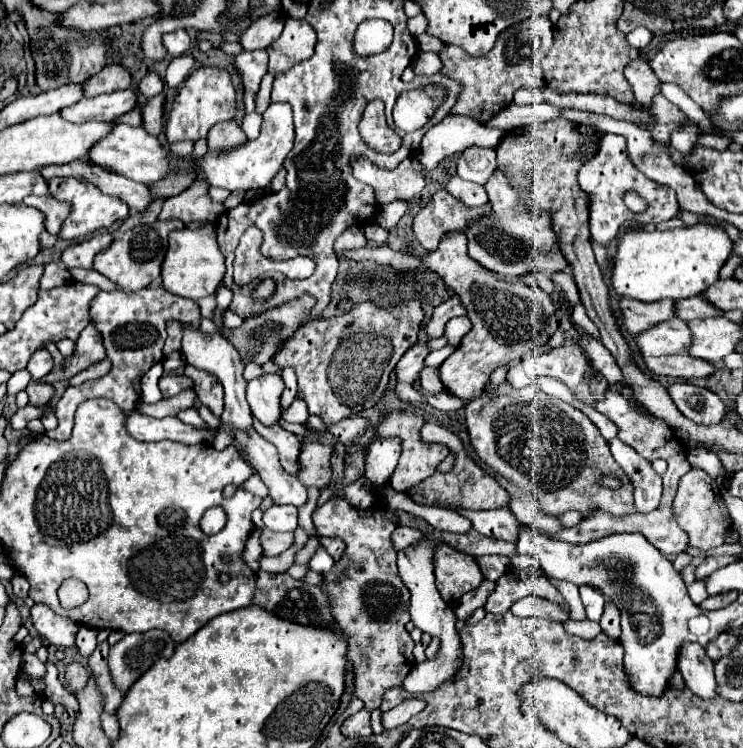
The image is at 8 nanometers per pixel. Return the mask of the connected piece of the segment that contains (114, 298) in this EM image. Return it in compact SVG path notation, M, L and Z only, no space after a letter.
M142 289L138 293L126 291L100 291L90 305L90 321L96 325L102 335L102 343L106 347L108 359L112 361L112 369L108 375L96 381L88 381L78 387L68 387L60 401L56 403L58 429L46 433L50 439L66 441L72 433L76 407L88 399L104 397L114 401L122 411L132 411L140 399L140 377L162 359L162 347L166 341L166 323L170 319L184 319L186 323L200 325L200 309L196 303L170 295L164 289Z

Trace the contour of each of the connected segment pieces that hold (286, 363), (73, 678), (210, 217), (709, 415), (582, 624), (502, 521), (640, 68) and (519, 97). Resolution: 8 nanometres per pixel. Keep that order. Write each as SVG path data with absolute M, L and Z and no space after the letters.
M406 297L398 303L382 301L364 301L354 305L348 313L332 317L332 319L320 319L302 325L282 347L280 353L272 359L278 367L294 367L298 377L298 397L306 401L308 413L318 415L324 419L326 425L338 423L346 417L354 417L364 409L376 407L382 399L390 373L394 371L396 363L402 359L406 349L410 349L418 341L418 331L422 329L424 311L418 297Z
M72 663L66 667L66 679L68 679L68 689L76 695L88 683L88 671L80 663Z
M194 181L184 193L168 197L162 205L158 219L180 219L184 223L192 221L216 221L224 211L222 203L214 203L208 195L210 185L206 181Z
M688 383L672 385L668 389L668 393L670 393L672 401L676 403L676 407L680 409L680 413L684 417L688 417L690 421L700 423L700 425L722 423L726 405L716 393L712 393L704 387L688 385Z
M584 619L584 621L564 621L562 625L564 625L564 629L566 629L568 633L578 635L578 637L582 637L582 639L592 639L592 637L596 637L596 633L602 631L598 623L592 623L592 621L588 621L588 619Z
M508 507L502 509L490 509L490 511L470 511L470 509L458 509L462 517L466 517L472 523L472 529L486 535L486 537L498 537L510 543L516 543L518 537L518 521L514 513Z
M642 59L630 61L628 67L624 69L624 77L628 79L628 83L632 87L632 93L634 93L634 97L636 97L638 103L646 105L646 103L652 101L652 97L656 93L660 93L660 89L658 89L658 85L660 85L658 77L652 73L650 65L644 63Z
M524 87L524 89L516 89L516 97L514 97L514 103L516 105L531 105L535 102L543 102L543 98L539 99L537 94L534 94L531 89Z

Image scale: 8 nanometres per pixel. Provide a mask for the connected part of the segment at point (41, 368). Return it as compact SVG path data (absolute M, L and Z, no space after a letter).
M38 349L32 357L30 357L30 363L28 363L28 371L32 375L32 379L42 379L46 373L50 373L54 367L54 361L50 357L50 353L46 349Z

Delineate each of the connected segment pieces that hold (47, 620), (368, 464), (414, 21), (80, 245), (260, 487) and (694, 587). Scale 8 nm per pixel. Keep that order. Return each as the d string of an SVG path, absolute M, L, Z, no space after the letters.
M36 603L30 609L30 617L32 617L34 629L50 643L54 643L58 647L72 647L74 645L78 625L72 619L60 617L60 615L52 613L52 609L48 609L48 605L40 605L40 603Z
M392 437L392 439L374 439L368 447L366 447L366 455L364 455L364 467L366 467L366 477L370 483L374 483L376 487L384 485L396 463L400 457L400 439Z
M420 13L420 15L412 17L412 19L408 19L408 29L410 29L410 33L412 33L414 37L422 35L422 33L426 31L426 17Z
M96 233L90 239L84 239L84 241L78 241L70 247L66 247L62 253L62 263L68 269L72 269L72 267L90 269L94 255L100 253L102 249L106 249L112 241L114 241L112 233Z
M252 475L246 483L244 483L244 487L248 487L248 491L250 493L254 493L254 495L268 495L268 487L264 485L264 481L258 477L258 475Z
M694 581L690 587L688 587L688 593L690 593L690 597L692 597L692 601L698 605L698 603L702 603L706 597L708 597L708 593L706 593L706 589L704 589L704 581Z

